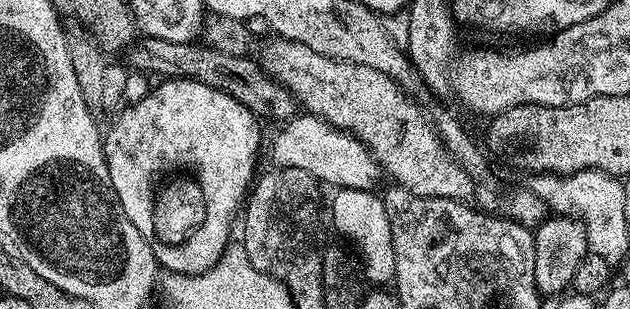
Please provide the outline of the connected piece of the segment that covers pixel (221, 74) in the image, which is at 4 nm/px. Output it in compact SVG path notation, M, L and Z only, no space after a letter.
M149 37L141 41L142 44L139 42L129 52L131 68L134 66L138 71L147 71L150 75L162 75L158 77L166 79L191 79L217 91L228 93L262 121L275 119L275 124L282 125L292 120L296 114L294 94L284 84L276 82L273 75L266 71L257 58L228 57L228 53L220 53L202 41L173 43Z

